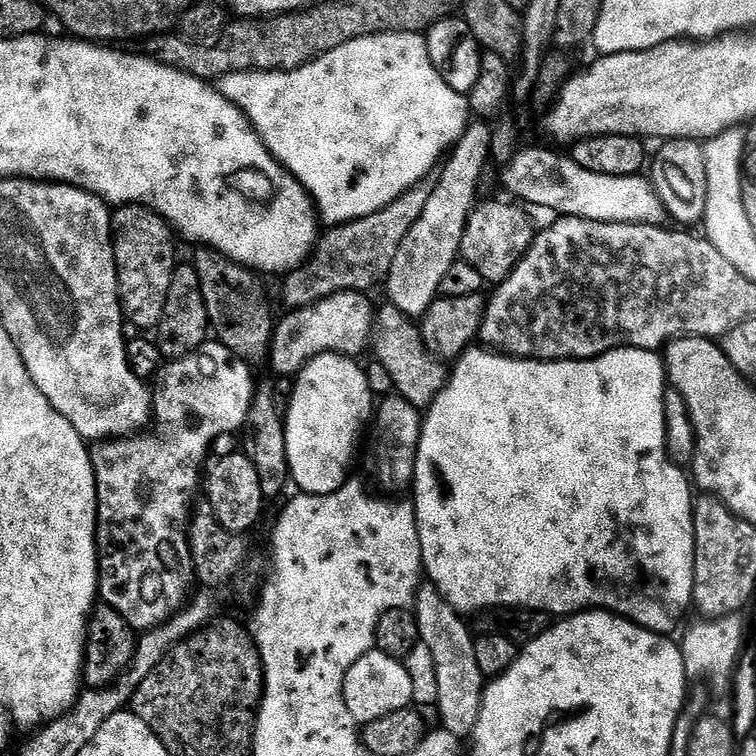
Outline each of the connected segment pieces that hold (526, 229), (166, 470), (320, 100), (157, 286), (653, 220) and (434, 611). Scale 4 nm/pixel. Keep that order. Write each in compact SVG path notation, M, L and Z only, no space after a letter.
M492 200L489 204L477 203L472 215L468 217L462 238L460 256L470 266L474 266L474 270L478 270L484 281L492 286L501 284L512 273L514 266L532 244L534 227L523 212L524 208L519 203L511 203L503 204L500 200Z
M206 342L197 352L171 361L167 367L163 369L164 377L156 392L154 388L154 428L156 424L160 444L153 448L148 444L141 448L132 444L122 449L113 460L96 464L96 546L100 550L98 596L134 630L159 628L171 620L189 599L192 552L188 549L187 528L190 528L188 507L192 504L192 491L199 484L201 487L204 459L209 458L213 451L215 439L227 432L239 433L247 425L250 406L258 387L248 361L240 359L229 350L227 344L219 342Z
M371 32L368 36L353 36L343 42L335 44L308 61L300 67L289 72L262 72L253 70L250 72L231 72L219 77L218 91L227 100L240 105L249 123L260 136L260 140L267 146L274 159L281 164L285 171L290 172L300 185L306 189L308 195L314 199L316 211L325 225L349 224L352 220L366 218L394 202L403 192L408 192L417 184L427 181L432 167L439 165L445 159L446 154L451 153L459 142L461 136L468 130L470 123L469 101L465 93L450 90L438 74L438 70L430 62L428 53L428 41L418 32Z
M138 204L121 205L113 211L112 231L116 246L116 269L120 283L120 309L124 312L124 319L136 328L155 329L162 318L162 310L166 306L166 294L170 290L172 272L177 266L176 248L172 245L174 230L171 225L147 206Z
M536 146L519 149L503 171L504 186L515 195L515 199L540 208L553 208L560 216L581 216L607 224L650 225L663 225L668 218L664 201L659 197L653 181L643 180L640 174L598 174L594 170L586 170L571 155L563 156L560 152Z
M424 586L419 589L414 601L414 613L419 639L430 648L430 653L434 656L434 666L437 667L438 698L435 707L440 708L439 723L450 734L461 738L471 737L478 722L480 703L486 687L486 678L474 654L476 641L473 633L468 633L468 628L464 625L465 617L457 612L435 587Z

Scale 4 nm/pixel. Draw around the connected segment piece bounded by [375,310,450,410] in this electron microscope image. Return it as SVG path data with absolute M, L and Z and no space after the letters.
M395 311L380 312L378 328L384 333L377 335L375 359L386 366L392 375L392 383L399 395L405 396L415 408L424 410L432 400L445 387L450 378L449 369L439 357L426 351L424 334L411 319L405 318Z

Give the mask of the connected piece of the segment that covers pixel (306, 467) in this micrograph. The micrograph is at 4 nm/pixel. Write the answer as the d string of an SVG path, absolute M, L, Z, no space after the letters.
M322 352L315 356L305 368L295 377L296 389L292 392L292 401L288 404L288 412L284 416L284 433L286 434L286 458L288 459L288 475L293 485L297 484L299 491L306 496L325 496L326 494L334 494L334 490L338 490L348 479L352 468L352 459L356 456L356 443L360 440L360 435L364 432L364 423L371 421L374 416L374 393L368 385L368 374L363 367L352 361L353 357L348 354L338 352Z

